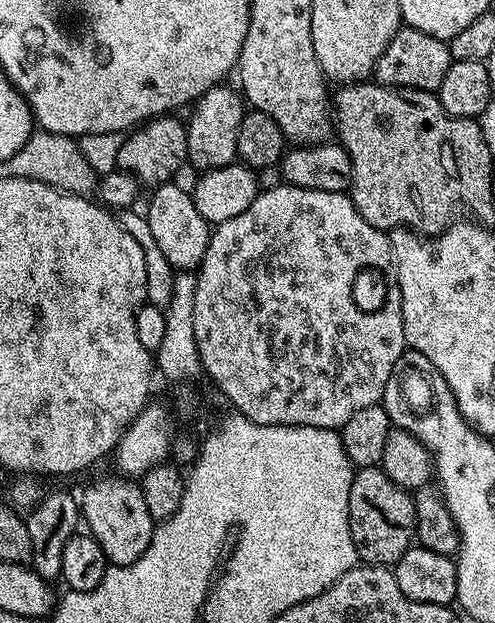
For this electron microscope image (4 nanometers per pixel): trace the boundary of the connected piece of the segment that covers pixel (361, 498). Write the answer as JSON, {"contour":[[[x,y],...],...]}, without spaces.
{"contour":[[[361,466],[353,473],[348,519],[356,557],[365,566],[395,567],[398,559],[413,545],[416,529],[413,495],[394,484],[379,466]]]}

